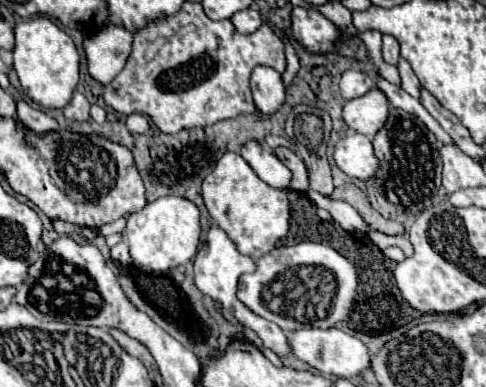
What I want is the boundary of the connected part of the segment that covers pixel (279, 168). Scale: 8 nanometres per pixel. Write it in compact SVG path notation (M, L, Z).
M248 142L240 156L250 164L250 168L272 188L276 190L286 190L288 192L288 184L292 180L290 170L276 158L274 152L266 152L264 146L260 146L258 142Z

